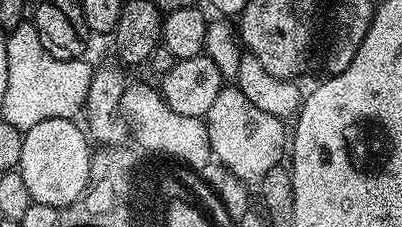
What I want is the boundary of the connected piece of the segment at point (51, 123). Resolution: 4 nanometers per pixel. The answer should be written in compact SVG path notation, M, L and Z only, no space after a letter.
M54 118L41 120L41 124L33 124L33 128L24 133L21 160L17 167L29 188L31 200L37 204L49 204L60 208L73 204L81 196L89 180L92 153L92 143L78 121Z

